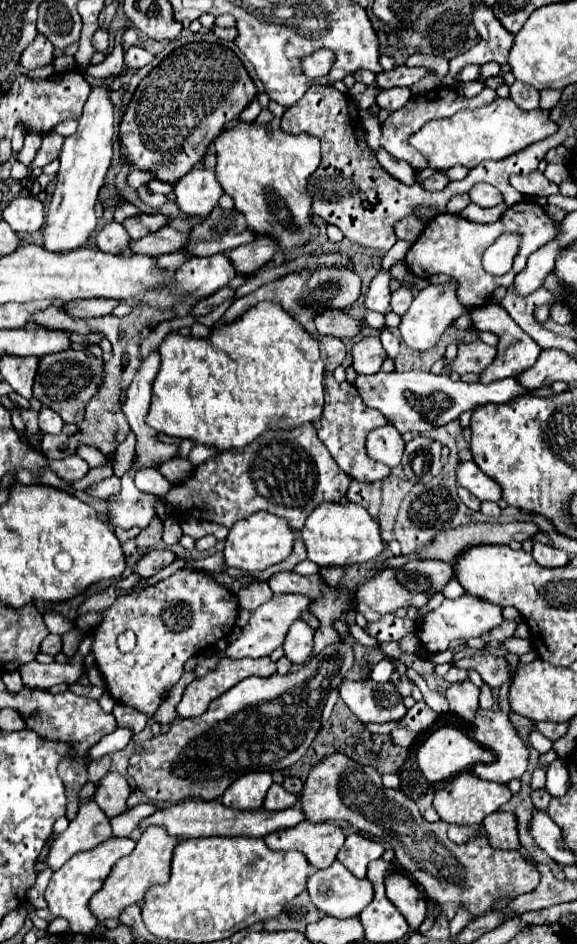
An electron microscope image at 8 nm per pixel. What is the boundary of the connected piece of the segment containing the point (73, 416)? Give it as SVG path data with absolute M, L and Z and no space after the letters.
M74 349L58 351L40 359L38 373L34 377L34 397L40 399L44 407L56 411L64 419L64 423L74 423L78 421L78 415L84 411L84 405L98 393L104 381L102 375L104 375L102 359Z

